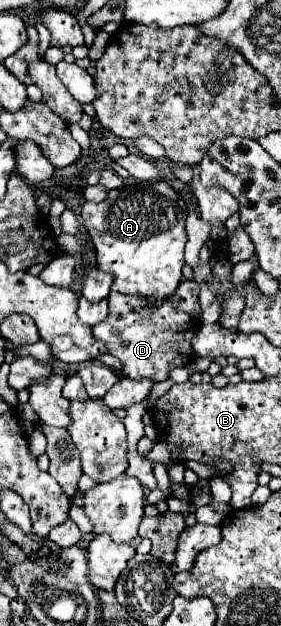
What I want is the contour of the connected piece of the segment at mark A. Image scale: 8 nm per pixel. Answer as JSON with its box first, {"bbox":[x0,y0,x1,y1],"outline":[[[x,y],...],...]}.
{"bbox":[80,180,188,304],"outline":[[[154,180],[154,182],[126,182],[122,188],[116,188],[116,190],[110,190],[106,200],[96,204],[96,202],[86,202],[82,206],[82,212],[80,212],[82,220],[84,220],[84,228],[88,230],[92,242],[94,242],[94,248],[96,248],[96,262],[98,262],[98,268],[106,270],[106,272],[112,272],[114,274],[114,284],[112,284],[112,290],[114,292],[120,292],[120,294],[140,294],[140,296],[154,296],[156,298],[156,304],[160,304],[164,298],[168,298],[176,286],[182,282],[182,266],[184,266],[184,244],[186,244],[186,230],[184,230],[184,222],[186,222],[186,216],[188,216],[188,204],[182,200],[180,192],[164,182],[164,180]]]}

